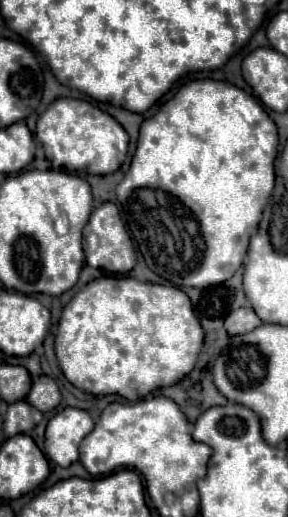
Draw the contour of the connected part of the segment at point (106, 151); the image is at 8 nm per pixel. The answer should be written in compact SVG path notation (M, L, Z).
M58 98L38 118L36 140L42 144L54 170L92 170L92 174L116 172L128 152L128 134L106 112L86 100Z

